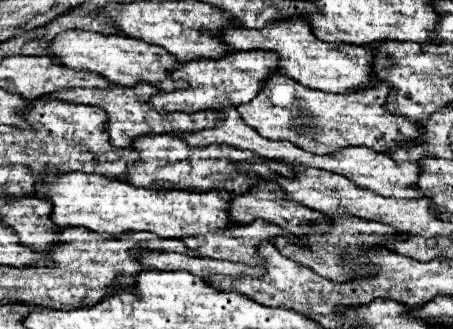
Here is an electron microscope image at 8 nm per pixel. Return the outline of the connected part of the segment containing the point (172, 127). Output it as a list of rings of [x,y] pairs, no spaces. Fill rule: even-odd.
[[[140,83],[134,87],[124,85],[110,85],[108,89],[66,89],[60,93],[52,93],[52,99],[68,101],[68,103],[84,103],[102,107],[108,113],[106,131],[110,135],[110,143],[114,147],[130,147],[130,141],[138,135],[156,135],[156,133],[176,133],[176,131],[200,131],[206,127],[212,127],[220,115],[212,111],[198,111],[198,113],[164,113],[160,115],[148,105],[150,95],[158,93],[156,87],[148,83]]]

